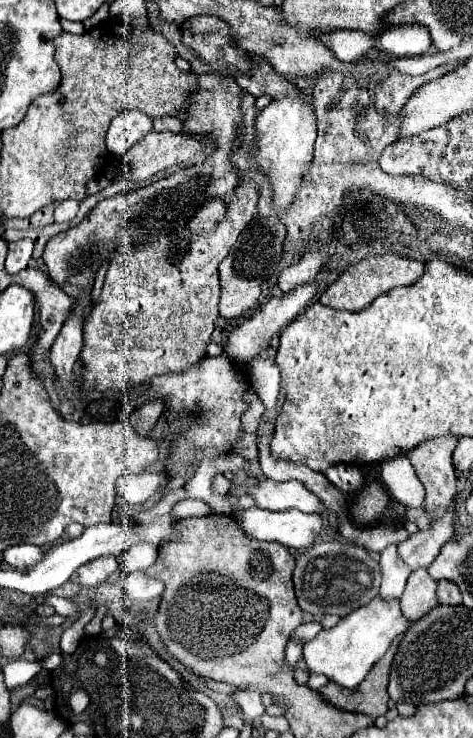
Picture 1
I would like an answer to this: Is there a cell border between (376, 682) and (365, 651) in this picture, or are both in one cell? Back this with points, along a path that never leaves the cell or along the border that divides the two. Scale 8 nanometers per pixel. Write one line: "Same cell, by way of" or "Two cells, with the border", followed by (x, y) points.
Two cells, with the border (357, 687), (372, 672), (373, 665), (376, 665), (377, 661), (380, 661), (386, 652)

